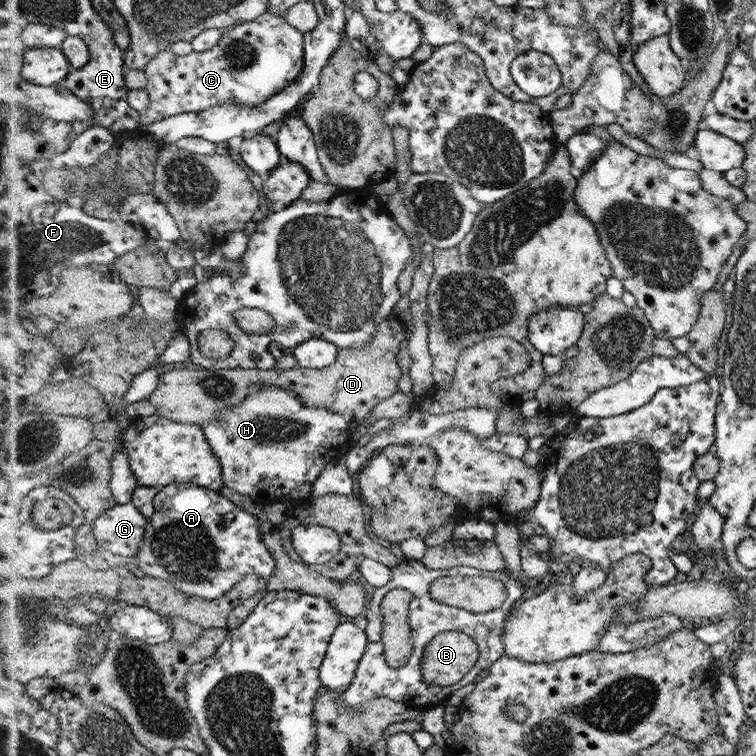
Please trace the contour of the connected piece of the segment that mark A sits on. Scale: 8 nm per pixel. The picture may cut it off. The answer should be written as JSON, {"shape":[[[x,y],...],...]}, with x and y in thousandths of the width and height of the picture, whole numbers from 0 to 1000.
{"shape":[[[254,639],[224,640],[213,646],[209,656],[205,656],[205,681],[200,685],[194,696],[194,708],[192,709],[190,720],[180,738],[183,739],[183,746],[197,761],[229,770],[233,778],[242,784],[249,784],[254,790],[265,790],[272,794],[283,794],[284,791],[299,787],[300,783],[304,783],[310,776],[315,775],[328,761],[347,761],[353,766],[357,761],[362,759],[364,754],[362,735],[358,734],[357,726],[353,725],[353,721],[347,714],[347,693],[343,693],[341,683],[337,679],[328,677],[327,673],[320,672],[311,663],[296,656],[292,649],[284,649],[279,646],[266,644]]]}

